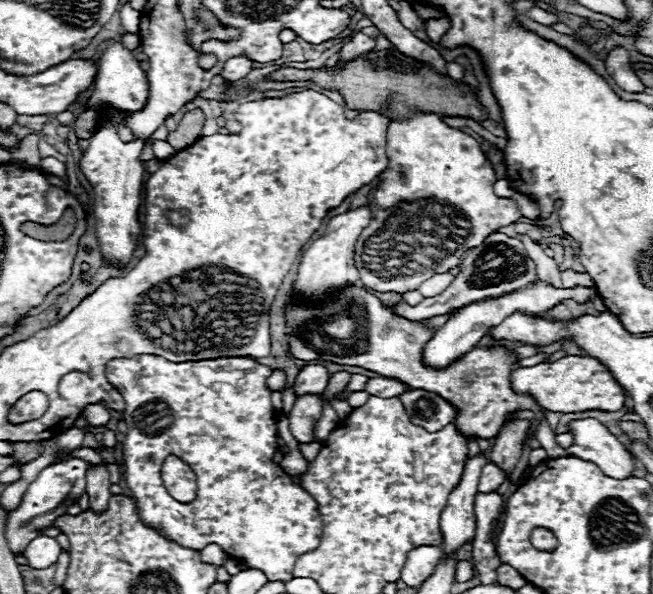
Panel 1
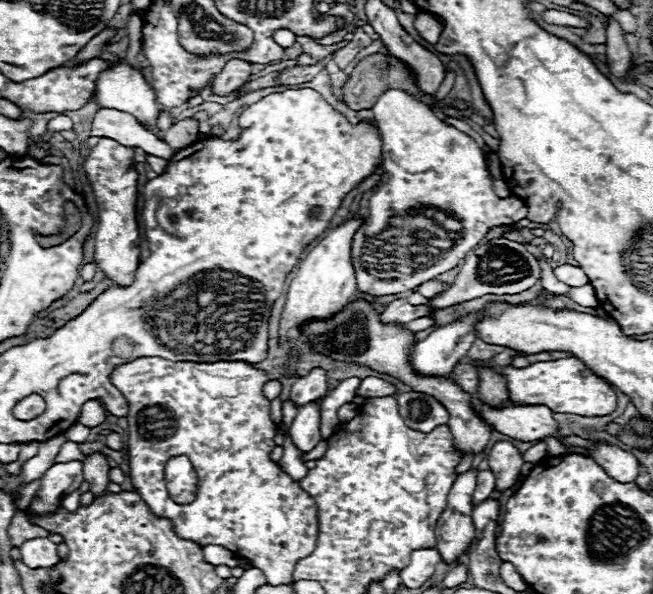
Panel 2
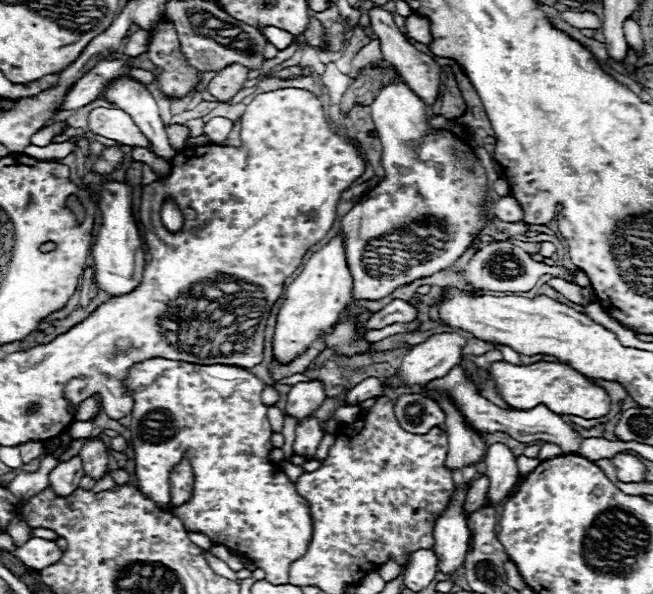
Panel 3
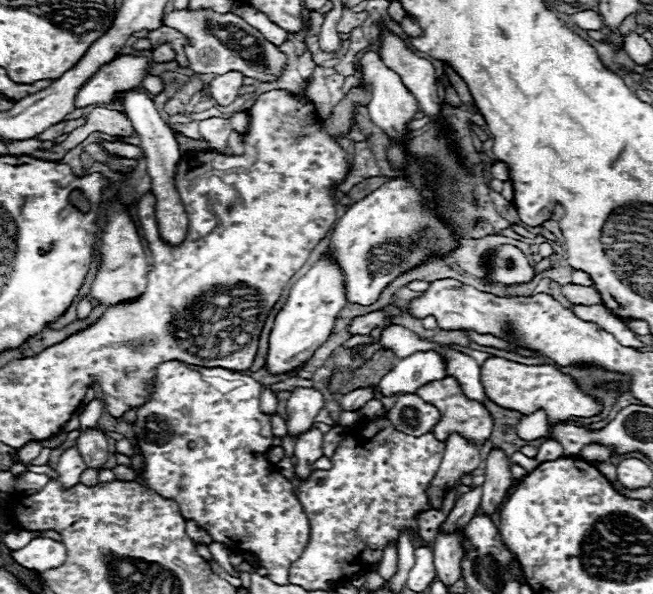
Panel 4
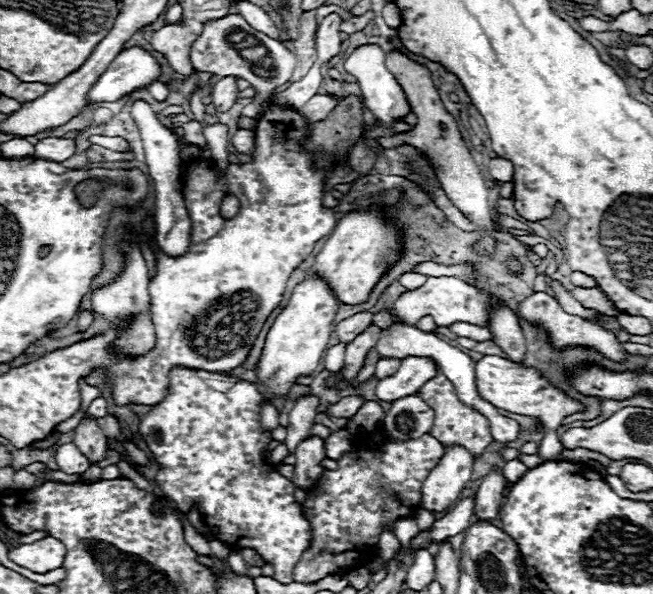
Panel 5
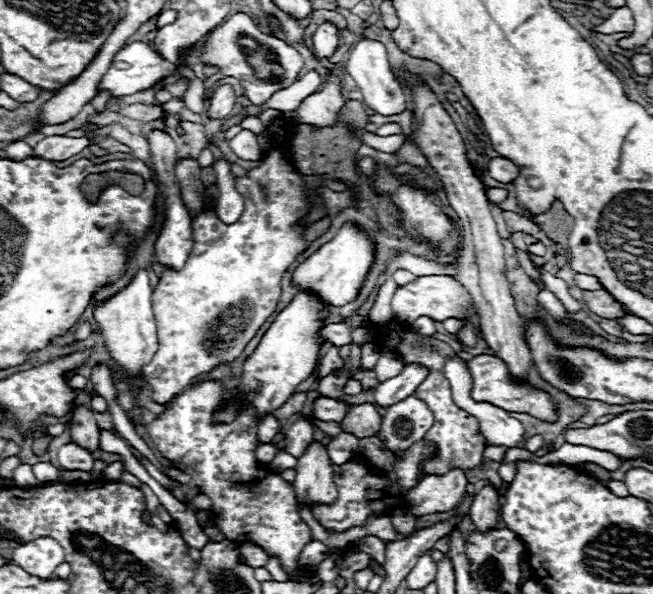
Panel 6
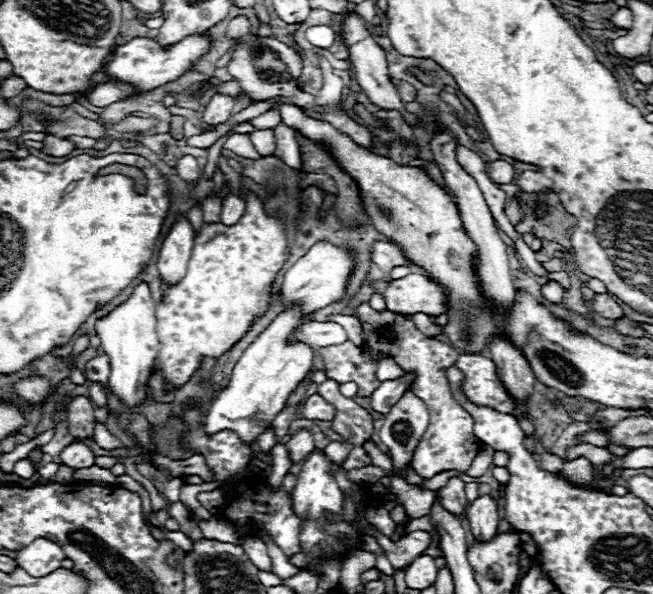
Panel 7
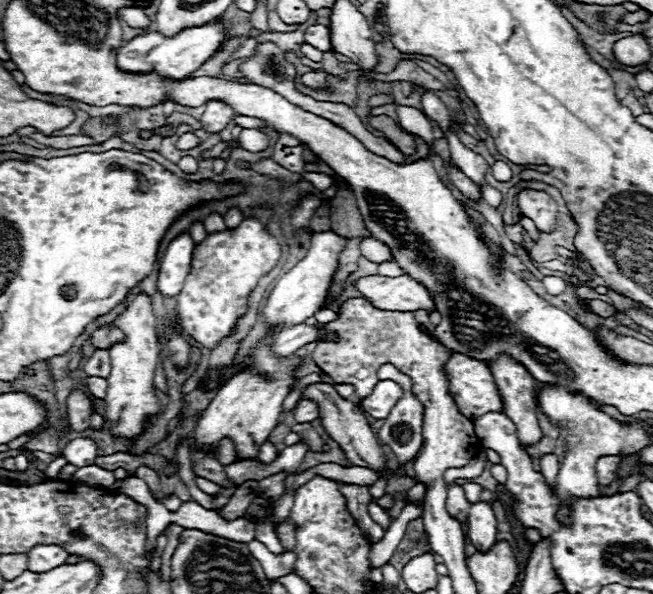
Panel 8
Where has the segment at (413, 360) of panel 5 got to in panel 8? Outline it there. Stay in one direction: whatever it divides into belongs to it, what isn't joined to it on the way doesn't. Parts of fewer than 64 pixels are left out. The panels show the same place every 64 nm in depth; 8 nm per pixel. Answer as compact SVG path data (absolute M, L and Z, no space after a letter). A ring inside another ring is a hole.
M380 380L374 386L374 390L358 402L358 406L362 408L362 412L366 412L366 416L384 420L402 396L404 396L404 390L400 388L400 384L396 384L392 380Z

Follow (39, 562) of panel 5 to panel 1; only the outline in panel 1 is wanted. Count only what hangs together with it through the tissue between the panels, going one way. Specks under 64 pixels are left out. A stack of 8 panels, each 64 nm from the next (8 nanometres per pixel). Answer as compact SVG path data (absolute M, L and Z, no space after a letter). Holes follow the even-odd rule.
M48 536L34 538L24 550L24 556L30 568L48 568L56 564L58 554L60 554L60 544Z

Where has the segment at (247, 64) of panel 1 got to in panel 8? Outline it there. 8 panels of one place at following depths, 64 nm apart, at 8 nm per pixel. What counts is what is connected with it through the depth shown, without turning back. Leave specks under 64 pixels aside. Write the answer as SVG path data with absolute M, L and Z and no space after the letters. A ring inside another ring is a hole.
M210 100L206 104L204 114L200 116L200 128L204 132L222 132L228 126L228 122L232 120L232 116L234 116L234 112L228 104L224 104L220 100Z

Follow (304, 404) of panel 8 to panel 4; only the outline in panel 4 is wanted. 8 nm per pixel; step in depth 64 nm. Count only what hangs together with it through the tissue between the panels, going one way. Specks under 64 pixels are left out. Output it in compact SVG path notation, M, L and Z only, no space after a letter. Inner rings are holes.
M358 388L346 396L340 398L340 410L346 412L356 412L362 408L362 404L366 404L372 398L372 388Z

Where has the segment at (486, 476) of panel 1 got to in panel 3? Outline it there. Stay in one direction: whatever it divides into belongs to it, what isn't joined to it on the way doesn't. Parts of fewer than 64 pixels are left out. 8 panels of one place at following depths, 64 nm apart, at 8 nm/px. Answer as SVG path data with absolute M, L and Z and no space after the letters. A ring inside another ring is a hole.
M480 476L478 480L474 480L470 484L470 490L466 494L466 500L464 500L464 506L462 510L468 514L476 512L478 508L482 508L486 504L486 492L488 492L488 478L486 476Z

